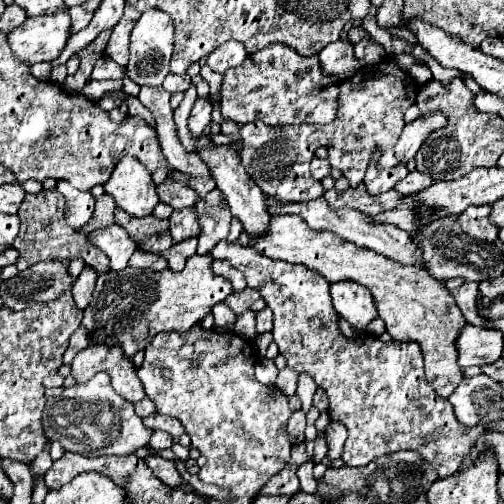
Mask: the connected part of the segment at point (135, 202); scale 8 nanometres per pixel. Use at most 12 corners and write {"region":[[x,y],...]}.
{"region":[[133,156],[103,188],[117,208],[145,218],[159,204],[151,172]]}

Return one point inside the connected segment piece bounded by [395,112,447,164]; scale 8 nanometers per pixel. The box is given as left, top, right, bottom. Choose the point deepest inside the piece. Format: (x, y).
(413, 134)

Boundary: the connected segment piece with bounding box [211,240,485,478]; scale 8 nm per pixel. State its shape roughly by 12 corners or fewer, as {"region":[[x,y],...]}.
{"region":[[221,240],[287,368],[329,396],[347,466],[415,450],[453,476],[459,424],[417,342],[347,338],[329,282]]}

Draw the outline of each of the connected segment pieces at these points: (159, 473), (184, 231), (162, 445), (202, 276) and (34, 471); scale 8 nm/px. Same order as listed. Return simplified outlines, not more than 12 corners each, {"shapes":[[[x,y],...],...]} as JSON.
{"shapes":[[[161,456],[145,458],[161,482],[179,488],[183,484],[171,460]],[[195,208],[175,210],[169,218],[173,242],[199,234]],[[153,432],[149,446],[171,448],[173,440],[165,432]],[[211,256],[97,278],[81,326],[133,358],[231,292]],[[51,441],[30,465],[34,483],[53,464],[49,453]]]}

